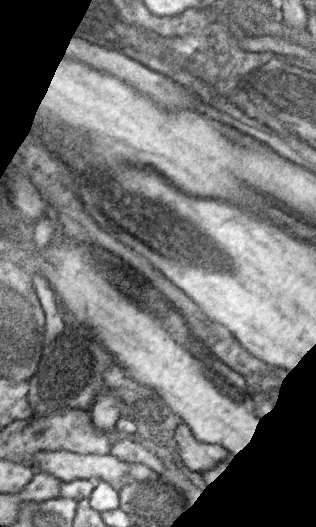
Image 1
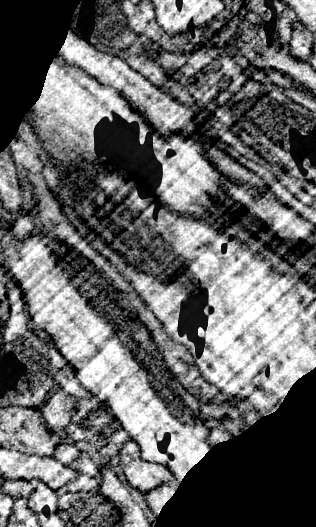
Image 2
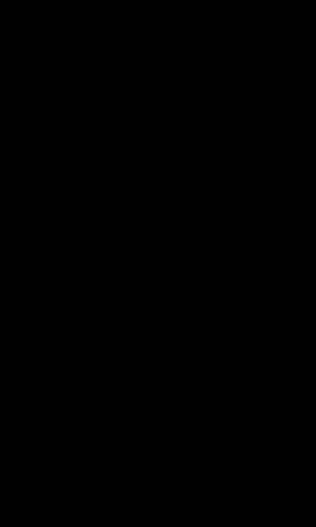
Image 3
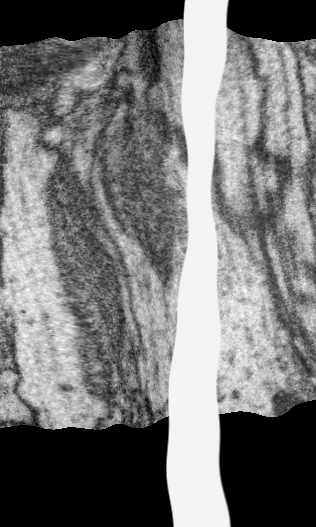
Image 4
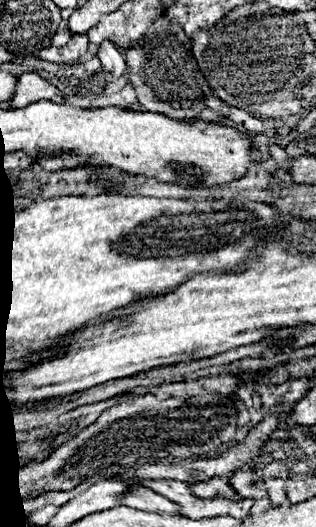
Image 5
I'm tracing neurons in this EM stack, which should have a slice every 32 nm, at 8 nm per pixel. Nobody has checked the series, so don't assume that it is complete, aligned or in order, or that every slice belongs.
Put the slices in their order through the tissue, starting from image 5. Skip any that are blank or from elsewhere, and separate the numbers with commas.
5, 1, 2, 4

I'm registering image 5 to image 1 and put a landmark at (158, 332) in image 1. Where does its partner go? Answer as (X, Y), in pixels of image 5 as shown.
(133, 150)

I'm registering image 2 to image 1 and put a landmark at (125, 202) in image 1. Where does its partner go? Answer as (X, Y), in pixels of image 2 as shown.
(106, 211)

